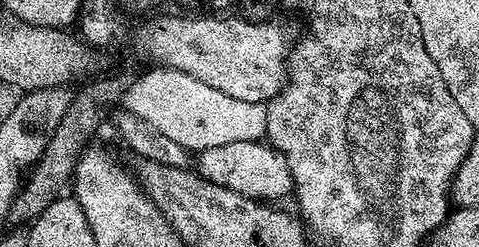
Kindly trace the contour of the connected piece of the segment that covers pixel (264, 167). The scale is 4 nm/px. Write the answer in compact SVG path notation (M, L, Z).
M264 141L219 144L217 148L207 148L196 155L195 168L207 181L231 188L231 192L239 192L248 198L277 200L273 198L285 198L288 194L290 197L294 193L287 160Z

